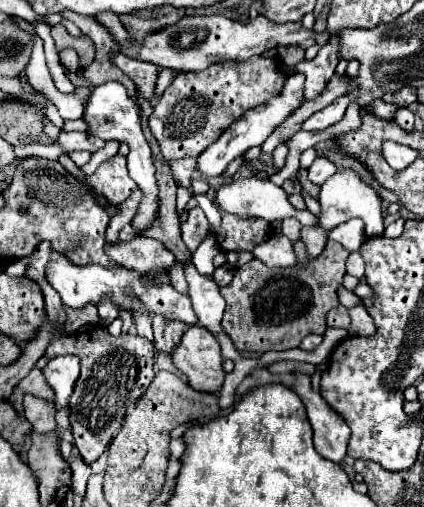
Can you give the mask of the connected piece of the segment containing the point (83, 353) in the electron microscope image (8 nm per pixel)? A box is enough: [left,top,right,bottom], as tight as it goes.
[47,327,155,465]

